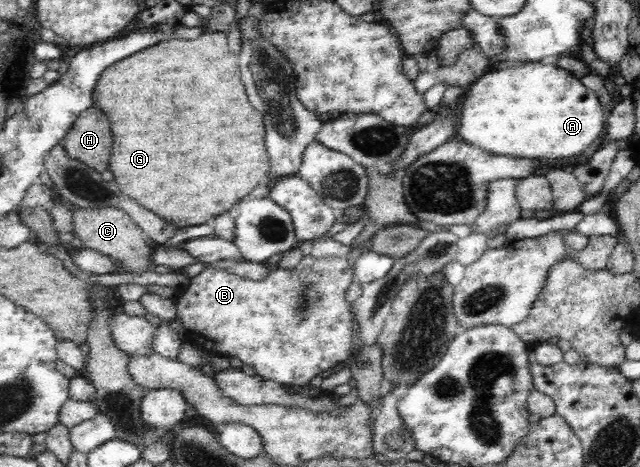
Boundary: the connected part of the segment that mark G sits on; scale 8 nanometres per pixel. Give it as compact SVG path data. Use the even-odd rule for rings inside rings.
M207 31L195 40L171 38L169 41L163 40L145 48L145 50L135 52L135 54L112 64L101 73L92 97L94 98L94 105L100 108L111 122L115 144L113 144L113 156L110 157L109 170L115 176L114 182L125 195L135 199L138 204L141 204L141 207L161 216L161 219L165 220L166 223L175 224L179 228L206 224L207 220L229 211L233 205L242 200L243 196L249 196L261 182L267 180L267 173L270 170L270 157L265 148L263 116L249 104L249 100L245 96L245 86L243 86L243 80L241 80L241 68L237 66L237 56L227 46L227 34L224 32ZM251 150L253 150L253 160L223 160L223 158L231 158L231 154L235 154L239 158L251 158Z

